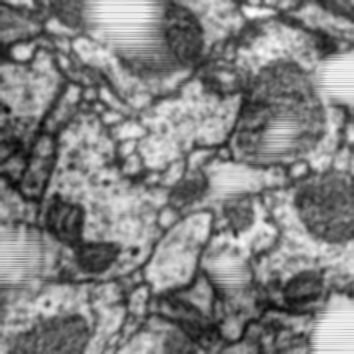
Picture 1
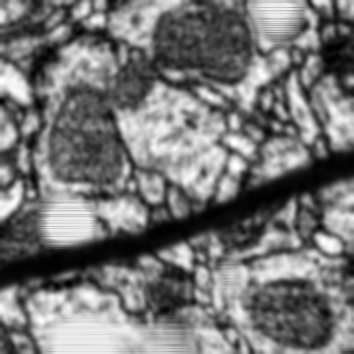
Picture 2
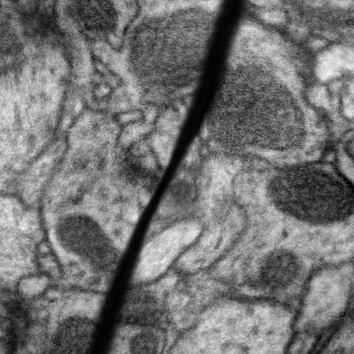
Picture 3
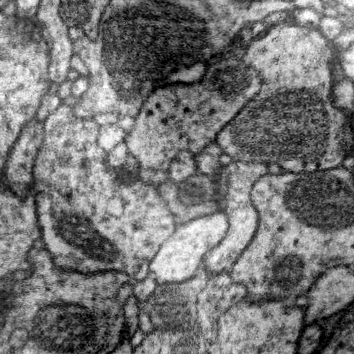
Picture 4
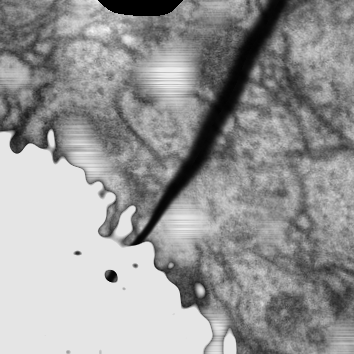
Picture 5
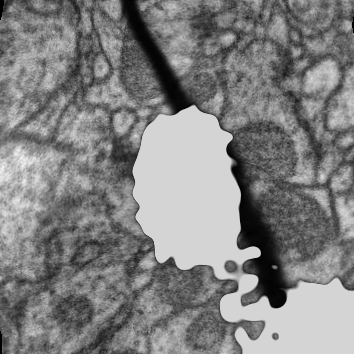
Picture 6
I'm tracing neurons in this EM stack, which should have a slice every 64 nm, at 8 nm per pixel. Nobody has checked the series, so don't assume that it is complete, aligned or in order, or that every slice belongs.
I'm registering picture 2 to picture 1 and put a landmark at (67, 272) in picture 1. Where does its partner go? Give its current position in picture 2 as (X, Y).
(271, 244)

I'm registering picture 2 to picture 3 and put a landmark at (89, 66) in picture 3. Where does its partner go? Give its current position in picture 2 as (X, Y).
(291, 83)

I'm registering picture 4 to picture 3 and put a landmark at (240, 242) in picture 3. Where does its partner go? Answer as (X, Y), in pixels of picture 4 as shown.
(258, 245)

